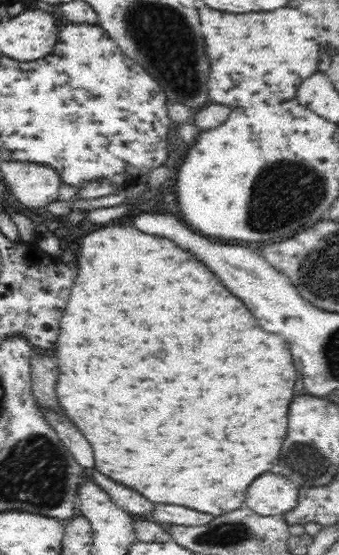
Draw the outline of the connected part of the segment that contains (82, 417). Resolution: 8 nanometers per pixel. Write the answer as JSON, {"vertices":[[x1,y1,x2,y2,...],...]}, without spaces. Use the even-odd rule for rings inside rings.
{"vertices":[[135,227,99,229,95,233,88,233,83,239,77,267,79,275,71,289,69,305,61,317,61,329,55,347,55,359,59,365,57,397,61,409,67,411,65,415,91,443,95,453,95,469,125,487,133,487,153,503,185,505,203,513,210,513,215,518,239,509,245,501,247,487,261,473,271,471,271,467,277,463,283,441,287,437,287,409,295,397,293,383,297,381,297,371,285,339,275,333,263,331,257,325,257,319,249,313,249,309,221,283,215,283,219,279,211,271,207,271,205,265,195,261,189,253,177,249,173,241,165,237,147,235]]}

